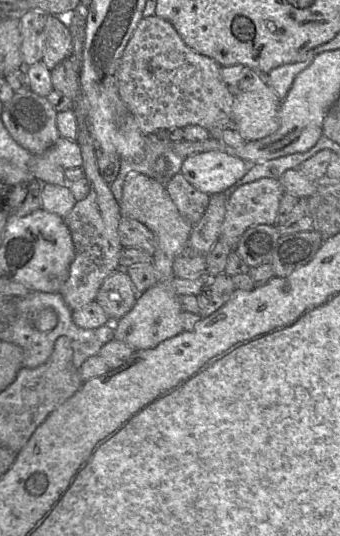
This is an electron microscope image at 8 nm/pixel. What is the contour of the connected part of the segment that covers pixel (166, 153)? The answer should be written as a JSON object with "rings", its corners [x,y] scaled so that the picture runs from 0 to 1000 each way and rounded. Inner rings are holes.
{"rings":[[[432,250],[432,276],[418,299],[397,302],[353,297],[353,317],[341,334],[321,343],[324,353],[353,381],[362,343],[385,319],[397,319],[456,336],[503,334],[529,321],[541,295],[500,278],[497,259],[474,259],[462,250]]]}

